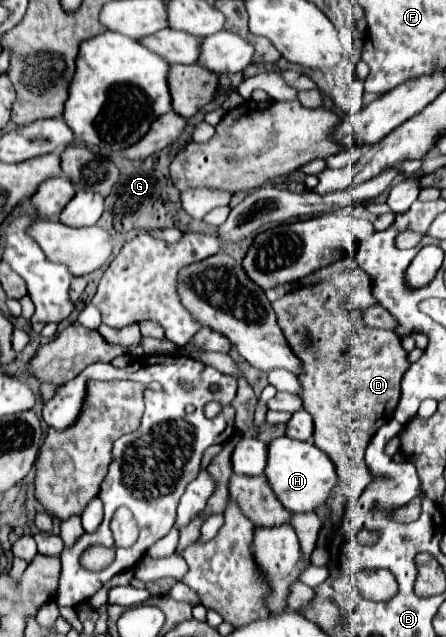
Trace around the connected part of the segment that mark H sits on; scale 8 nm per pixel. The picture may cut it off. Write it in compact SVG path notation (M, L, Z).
M289 437L273 439L267 445L265 477L273 495L281 501L281 505L289 513L315 511L315 507L329 497L331 489L337 483L337 473L333 469L333 463L321 449L317 449L311 441L295 441Z

